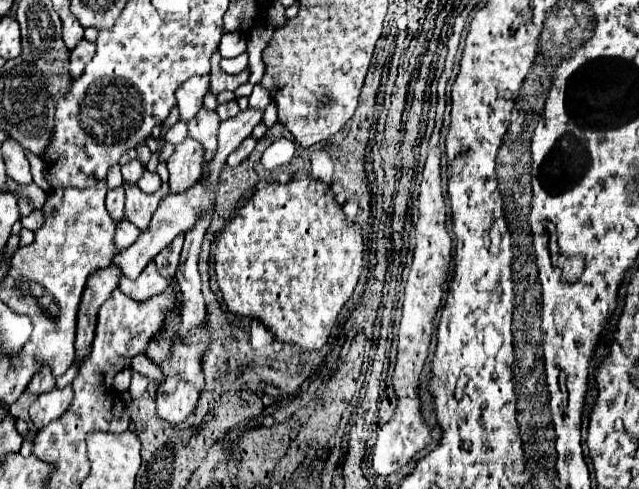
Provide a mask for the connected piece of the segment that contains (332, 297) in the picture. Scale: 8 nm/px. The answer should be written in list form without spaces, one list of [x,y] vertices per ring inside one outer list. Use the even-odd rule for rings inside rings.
[[[308,175],[286,183],[270,181],[252,195],[246,207],[236,211],[216,241],[214,273],[222,301],[230,313],[264,323],[280,343],[298,345],[304,351],[318,351],[326,345],[340,309],[354,293],[364,269],[365,250],[360,225],[346,221],[330,185]]]

